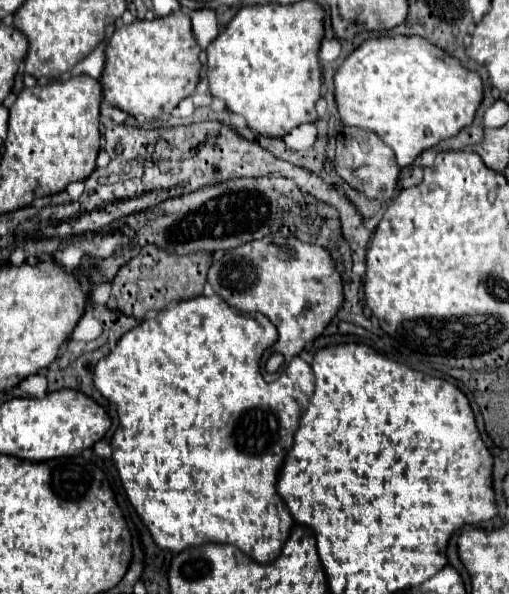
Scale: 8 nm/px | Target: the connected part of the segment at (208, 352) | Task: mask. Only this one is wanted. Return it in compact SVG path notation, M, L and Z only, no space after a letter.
M216 294L198 296L192 300L178 302L174 308L160 310L160 314L152 314L152 316L144 318L140 322L140 326L136 326L128 334L124 334L124 338L120 338L116 348L108 356L98 360L98 364L94 366L94 388L108 402L116 404L118 418L120 418L120 426L112 438L112 448L114 448L112 462L120 474L120 480L122 480L122 486L126 490L130 504L142 518L144 526L150 530L152 540L160 550L170 550L170 552L178 554L180 550L200 546L204 542L216 542L216 544L234 544L248 558L252 558L256 562L272 562L280 554L280 550L294 526L294 520L292 520L286 504L282 502L282 498L276 494L276 476L278 476L278 470L286 456L286 428L288 428L288 450L290 450L294 432L298 428L298 414L306 406L308 398L314 392L314 374L312 374L310 364L306 364L302 358L294 358L276 382L270 382L270 384L264 382L260 376L260 370L258 370L258 362L260 362L262 352L266 348L270 348L276 342L276 338L278 338L276 328L266 316L260 313L257 313L257 316L244 316L238 310L226 306L226 302L220 300Z

